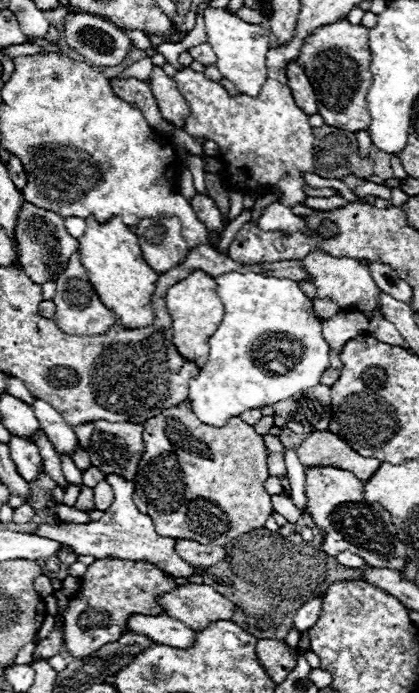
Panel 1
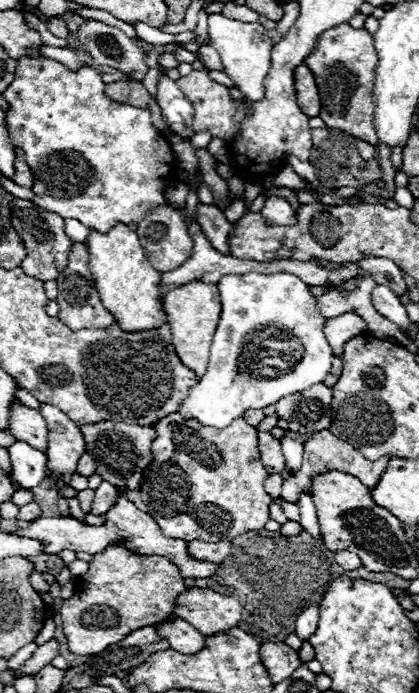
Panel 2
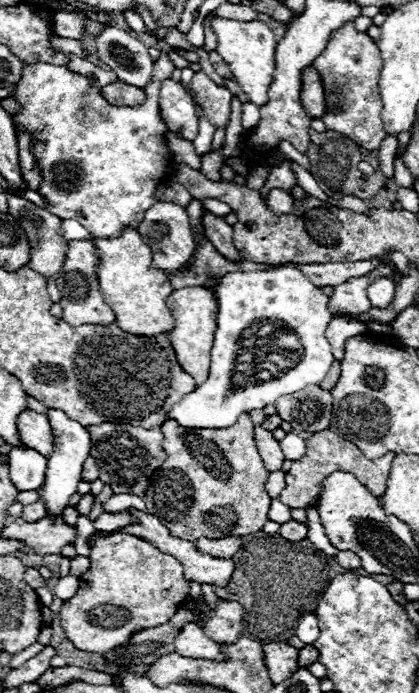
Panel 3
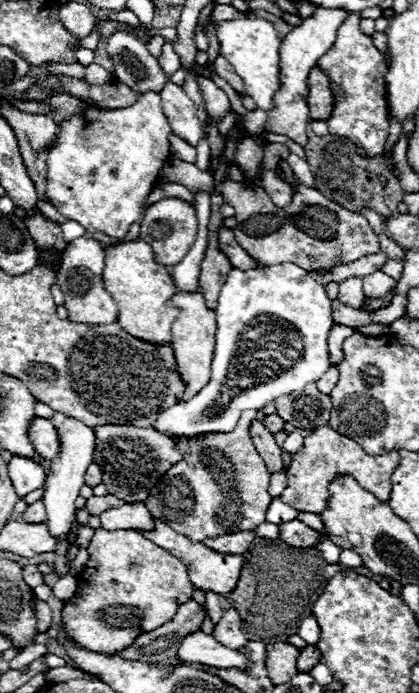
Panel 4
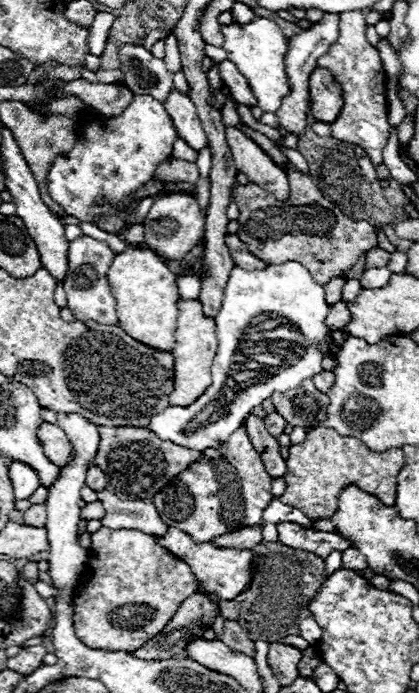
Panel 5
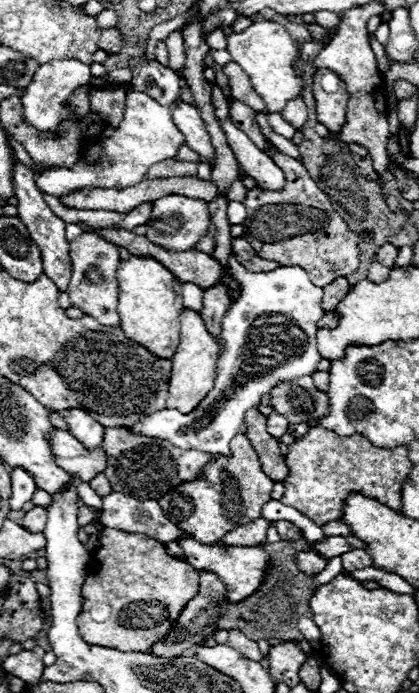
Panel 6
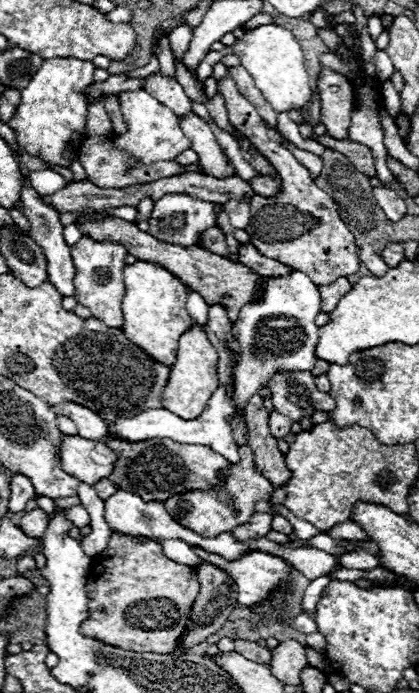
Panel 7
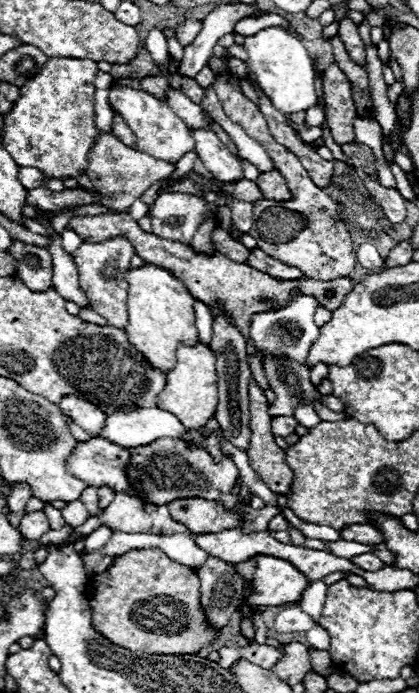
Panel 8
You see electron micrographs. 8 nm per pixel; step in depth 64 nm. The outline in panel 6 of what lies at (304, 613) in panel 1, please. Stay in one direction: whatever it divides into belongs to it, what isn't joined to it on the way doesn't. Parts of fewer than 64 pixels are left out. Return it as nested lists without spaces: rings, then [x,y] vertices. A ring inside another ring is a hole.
[[[302,618],[298,622],[298,630],[302,632],[302,636],[312,642],[312,640],[320,640],[320,628],[316,626],[316,622],[312,618]]]

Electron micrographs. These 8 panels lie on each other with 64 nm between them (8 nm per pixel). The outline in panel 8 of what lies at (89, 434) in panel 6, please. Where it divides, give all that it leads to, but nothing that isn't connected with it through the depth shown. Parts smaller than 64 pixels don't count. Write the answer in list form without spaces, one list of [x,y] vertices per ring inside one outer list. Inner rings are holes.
[[[64,396],[64,400],[60,402],[60,410],[92,436],[98,436],[106,424],[106,416],[102,410],[76,396]]]

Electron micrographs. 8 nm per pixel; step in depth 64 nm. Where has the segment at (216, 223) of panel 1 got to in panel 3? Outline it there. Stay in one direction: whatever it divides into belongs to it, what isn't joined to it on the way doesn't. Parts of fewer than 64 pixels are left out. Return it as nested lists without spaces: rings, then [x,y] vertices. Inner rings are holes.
[[[206,212],[204,218],[202,218],[202,224],[204,224],[204,230],[206,230],[206,238],[214,244],[214,248],[224,258],[228,258],[228,260],[240,258],[238,250],[232,244],[232,226],[224,218],[220,218],[212,212]]]

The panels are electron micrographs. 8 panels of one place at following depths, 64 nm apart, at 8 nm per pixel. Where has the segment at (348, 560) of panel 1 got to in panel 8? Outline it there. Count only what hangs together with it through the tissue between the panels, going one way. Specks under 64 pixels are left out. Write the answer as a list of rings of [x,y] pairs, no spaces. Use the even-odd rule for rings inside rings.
[[[374,554],[354,556],[354,558],[352,558],[352,564],[356,564],[356,566],[362,568],[362,570],[368,570],[368,572],[376,572],[376,570],[380,570],[380,568],[386,566],[386,564],[384,564],[378,556],[374,556]]]

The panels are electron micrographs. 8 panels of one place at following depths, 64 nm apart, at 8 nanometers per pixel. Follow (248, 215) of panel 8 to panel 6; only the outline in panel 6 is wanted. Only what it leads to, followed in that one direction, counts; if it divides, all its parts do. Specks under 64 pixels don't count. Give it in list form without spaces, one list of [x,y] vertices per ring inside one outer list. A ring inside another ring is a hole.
[[[230,202],[228,204],[228,220],[230,224],[242,224],[246,218],[246,208],[242,202]]]

